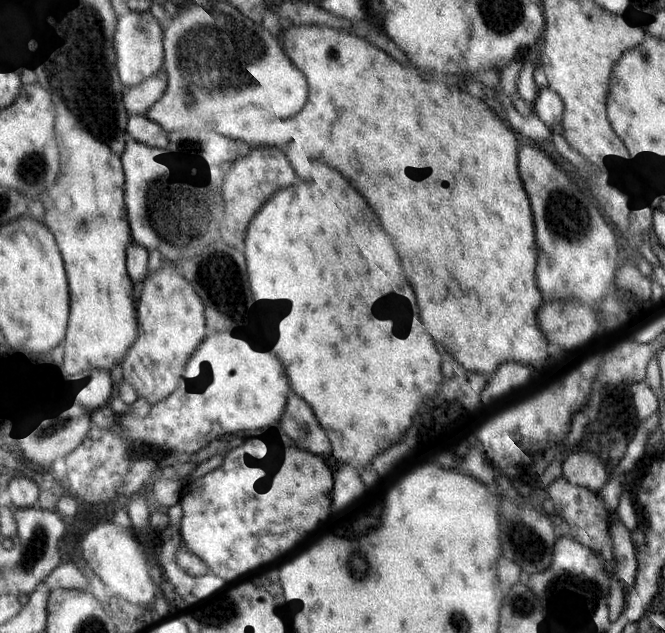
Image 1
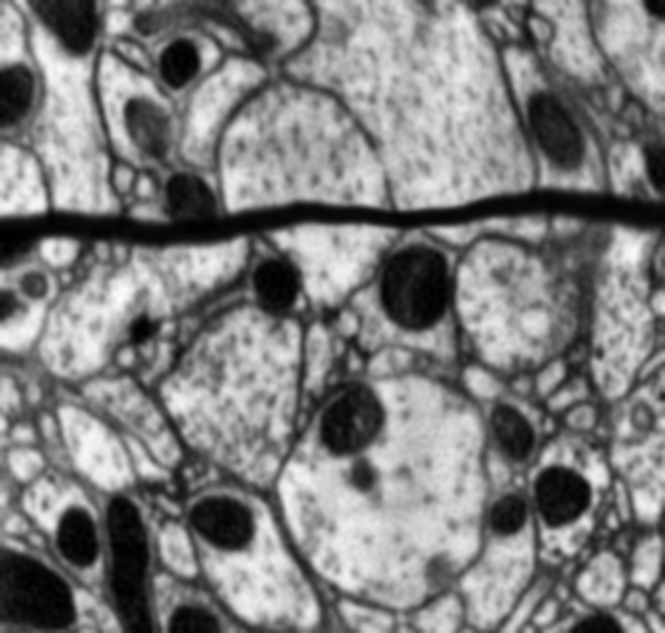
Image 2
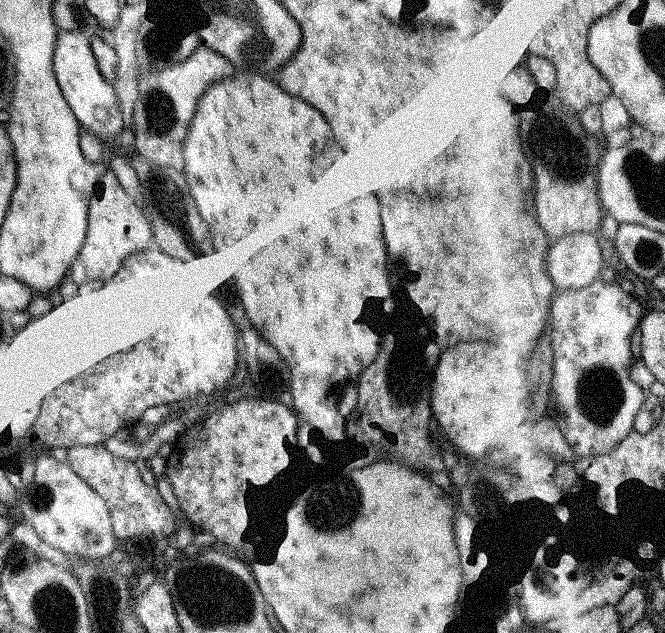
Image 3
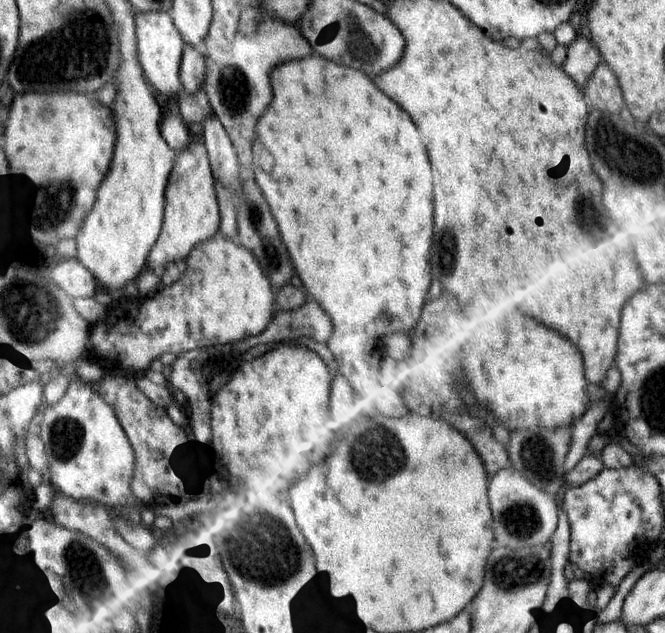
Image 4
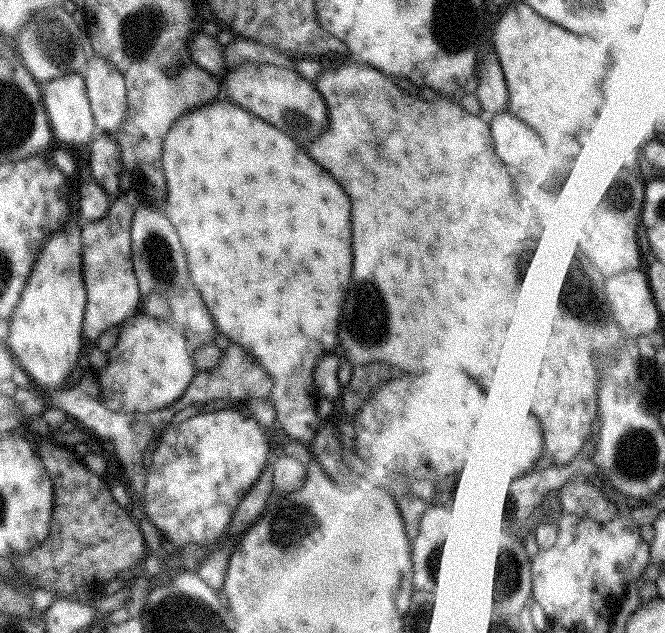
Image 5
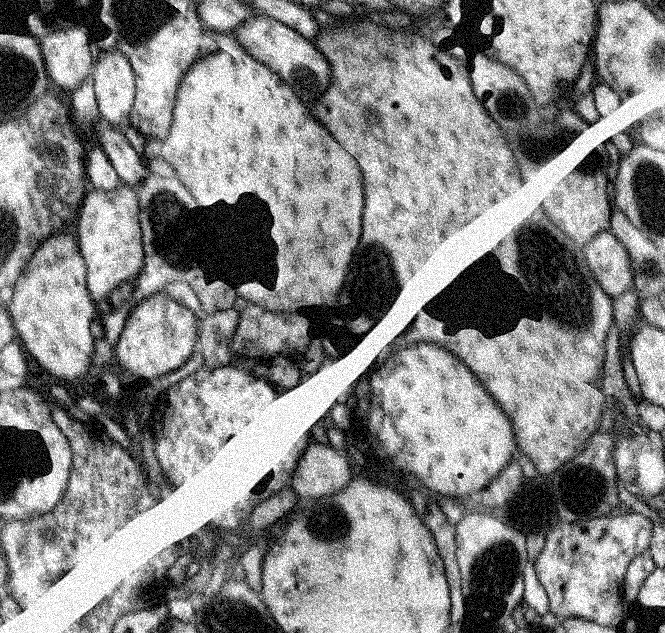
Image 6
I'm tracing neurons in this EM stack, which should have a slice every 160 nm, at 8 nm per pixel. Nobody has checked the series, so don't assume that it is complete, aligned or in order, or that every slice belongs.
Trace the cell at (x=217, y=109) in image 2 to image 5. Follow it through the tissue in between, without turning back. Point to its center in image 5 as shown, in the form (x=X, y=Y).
(x=141, y=17)

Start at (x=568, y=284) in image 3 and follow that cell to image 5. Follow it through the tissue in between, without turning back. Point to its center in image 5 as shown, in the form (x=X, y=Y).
(x=633, y=304)

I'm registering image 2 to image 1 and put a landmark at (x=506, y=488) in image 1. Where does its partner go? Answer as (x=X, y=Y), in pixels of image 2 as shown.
(x=502, y=386)

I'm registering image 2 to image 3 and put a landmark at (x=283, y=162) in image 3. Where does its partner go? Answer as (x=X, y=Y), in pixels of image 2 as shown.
(x=307, y=148)

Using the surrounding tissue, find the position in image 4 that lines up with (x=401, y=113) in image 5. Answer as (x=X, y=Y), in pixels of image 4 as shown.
(x=483, y=58)

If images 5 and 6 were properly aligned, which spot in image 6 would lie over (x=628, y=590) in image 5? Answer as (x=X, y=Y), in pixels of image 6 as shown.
(x=620, y=579)

